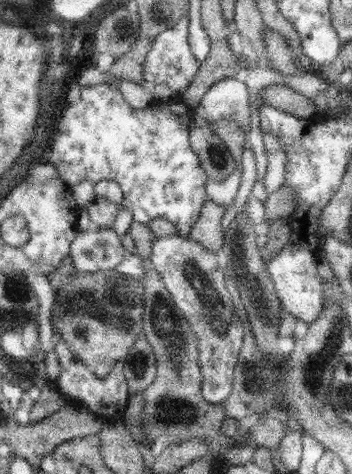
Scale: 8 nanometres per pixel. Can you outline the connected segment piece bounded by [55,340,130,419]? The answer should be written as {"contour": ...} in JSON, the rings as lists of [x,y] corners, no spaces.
{"contour":[[[59,340],[55,344],[55,352],[56,352],[56,360],[58,360],[58,364],[62,366],[60,370],[60,376],[56,379],[55,385],[58,387],[59,391],[68,397],[69,399],[76,398],[76,400],[80,400],[80,402],[84,403],[85,406],[88,406],[90,410],[95,412],[100,418],[110,418],[110,416],[118,416],[118,414],[122,414],[122,411],[125,410],[128,404],[128,399],[130,393],[128,393],[128,381],[124,379],[124,368],[125,362],[121,359],[112,366],[112,372],[110,374],[106,374],[103,377],[97,377],[84,363],[73,354],[73,352],[66,346],[66,342],[64,340]]]}

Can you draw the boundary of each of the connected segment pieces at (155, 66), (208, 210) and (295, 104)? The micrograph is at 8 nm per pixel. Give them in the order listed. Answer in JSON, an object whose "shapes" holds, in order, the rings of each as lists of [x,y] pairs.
{"shapes":[[[[188,14],[180,18],[178,22],[168,30],[161,32],[155,39],[148,56],[142,64],[142,77],[147,90],[153,90],[156,84],[166,83],[174,94],[182,94],[187,86],[194,80],[198,74],[198,68],[201,62],[196,59],[188,41],[188,28],[190,28],[190,18]]],[[[209,197],[202,208],[200,219],[194,224],[192,230],[190,230],[190,239],[194,240],[194,243],[200,244],[206,250],[210,252],[216,252],[222,254],[221,249],[225,246],[225,230],[222,229],[222,218],[224,218],[226,209],[222,206],[215,204]]],[[[282,83],[266,85],[264,89],[260,89],[256,95],[256,106],[258,109],[262,106],[274,106],[288,112],[293,118],[301,119],[309,119],[318,111],[310,97],[305,97]]]]}

